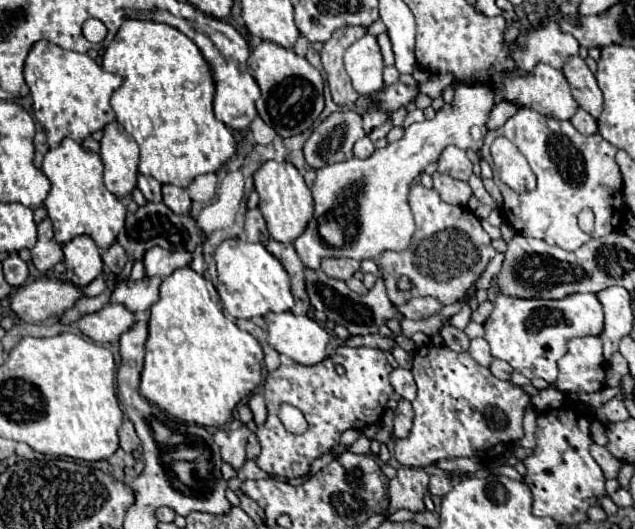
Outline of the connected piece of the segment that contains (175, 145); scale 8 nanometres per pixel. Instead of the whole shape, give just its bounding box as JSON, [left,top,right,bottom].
[101,20,235,188]

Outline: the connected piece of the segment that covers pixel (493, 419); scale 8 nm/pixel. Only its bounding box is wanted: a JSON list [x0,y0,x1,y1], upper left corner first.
[395,346,531,468]

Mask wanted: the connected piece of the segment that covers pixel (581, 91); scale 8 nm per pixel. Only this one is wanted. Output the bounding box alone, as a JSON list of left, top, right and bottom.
[563,56,603,118]

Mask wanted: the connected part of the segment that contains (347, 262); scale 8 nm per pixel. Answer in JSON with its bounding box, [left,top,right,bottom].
[321,258,360,280]

